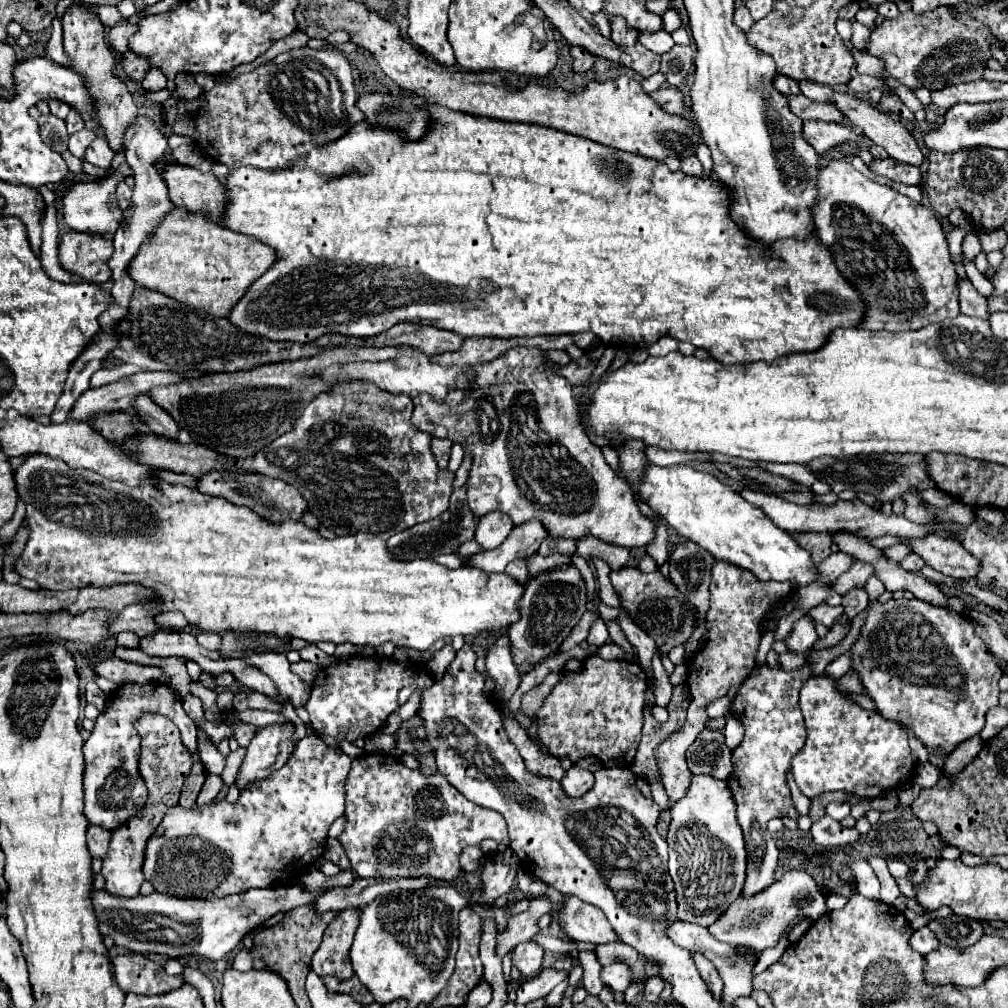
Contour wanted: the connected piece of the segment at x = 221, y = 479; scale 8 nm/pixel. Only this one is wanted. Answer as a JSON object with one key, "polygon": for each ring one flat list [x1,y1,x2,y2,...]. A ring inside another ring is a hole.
{"polygon":[[209,472,207,476,199,478,201,492,209,496,221,496,225,500,231,500,237,506,249,506,253,512,263,516,271,522,283,522,283,520,301,520,303,512,307,510,305,498,297,492,295,486,285,484,283,480,273,480,263,474,235,474,235,472],[291,500,289,504,285,504]]}

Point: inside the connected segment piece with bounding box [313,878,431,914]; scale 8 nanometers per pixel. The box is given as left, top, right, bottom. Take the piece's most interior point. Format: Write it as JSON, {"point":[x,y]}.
{"point":[364,891]}

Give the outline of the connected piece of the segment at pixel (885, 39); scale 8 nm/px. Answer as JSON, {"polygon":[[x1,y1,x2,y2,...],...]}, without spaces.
{"polygon":[[909,2,895,4,899,16,895,20,883,20,883,24,871,32,867,52,883,58,887,74,909,88,923,86,927,90,941,90,953,84,983,80,983,70,993,58,991,46,995,44,1005,50,1005,44,965,10,941,6,929,14,913,14]]}

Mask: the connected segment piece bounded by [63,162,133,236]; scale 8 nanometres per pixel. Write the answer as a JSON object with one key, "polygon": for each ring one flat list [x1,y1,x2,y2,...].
{"polygon":[[121,164,115,168,115,172,109,178,103,180,85,180,85,182,75,182,63,192,63,220,67,226,71,226,77,232,85,234,103,234,103,236,113,236,121,224,121,208,115,202,115,190,117,184,123,182,127,176,133,175,129,164]]}

